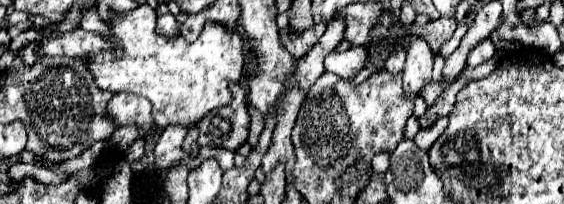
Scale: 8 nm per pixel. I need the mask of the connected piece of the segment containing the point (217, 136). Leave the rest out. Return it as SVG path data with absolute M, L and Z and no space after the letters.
M231 83L229 89L232 93L232 103L210 111L204 119L196 123L200 147L208 145L234 151L236 147L246 143L250 127L250 115L244 103L246 91L238 83Z

